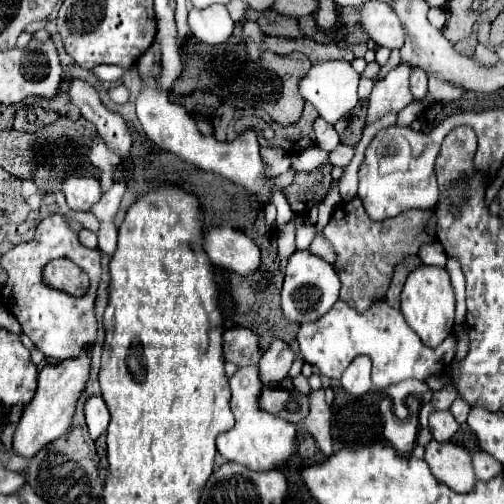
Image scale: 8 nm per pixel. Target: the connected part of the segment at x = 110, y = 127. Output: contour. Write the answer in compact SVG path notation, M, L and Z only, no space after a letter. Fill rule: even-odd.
M74 79L70 85L70 99L76 107L80 107L82 117L88 119L96 131L120 153L120 157L128 157L130 145L132 145L132 133L126 121L122 119L120 113L110 111L102 99L100 93L86 81Z

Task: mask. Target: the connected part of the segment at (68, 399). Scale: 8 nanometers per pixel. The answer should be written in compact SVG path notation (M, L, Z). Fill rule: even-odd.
M84 351L80 359L68 359L60 365L46 365L38 375L38 389L36 395L28 405L24 405L22 417L14 431L12 451L20 457L34 457L44 445L60 439L72 421L74 403L80 397L80 391L86 385L90 373L90 351Z

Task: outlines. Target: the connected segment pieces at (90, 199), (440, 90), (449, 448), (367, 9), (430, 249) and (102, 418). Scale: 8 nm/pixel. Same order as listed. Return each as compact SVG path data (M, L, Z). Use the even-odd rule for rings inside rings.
M70 175L64 181L62 191L66 195L66 203L74 211L90 211L90 207L102 197L102 193L100 193L100 181L96 177Z
M430 77L430 85L428 85L428 93L436 99L436 101L456 101L462 97L464 89L450 85L448 81L442 81L438 77Z
M430 441L426 445L426 463L430 465L434 477L446 483L456 493L468 493L476 485L476 475L472 467L472 457L466 449L456 443Z
M368 1L360 9L360 17L362 27L376 45L390 49L400 49L404 45L404 27L390 5Z
M432 241L432 243L422 245L420 251L418 251L418 257L422 259L424 265L438 265L438 267L444 267L446 265L444 247L438 241Z
M90 395L84 403L84 415L86 415L86 425L90 431L90 437L98 439L110 423L110 413L108 413L104 399L98 395Z

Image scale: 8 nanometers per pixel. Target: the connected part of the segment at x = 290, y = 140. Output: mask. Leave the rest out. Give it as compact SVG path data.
M306 103L302 119L296 125L282 127L282 125L270 121L272 129L276 133L274 139L272 139L272 147L282 147L288 155L296 155L296 153L300 153L304 149L314 147L312 123L316 121L316 117L318 117L318 111L310 103Z

